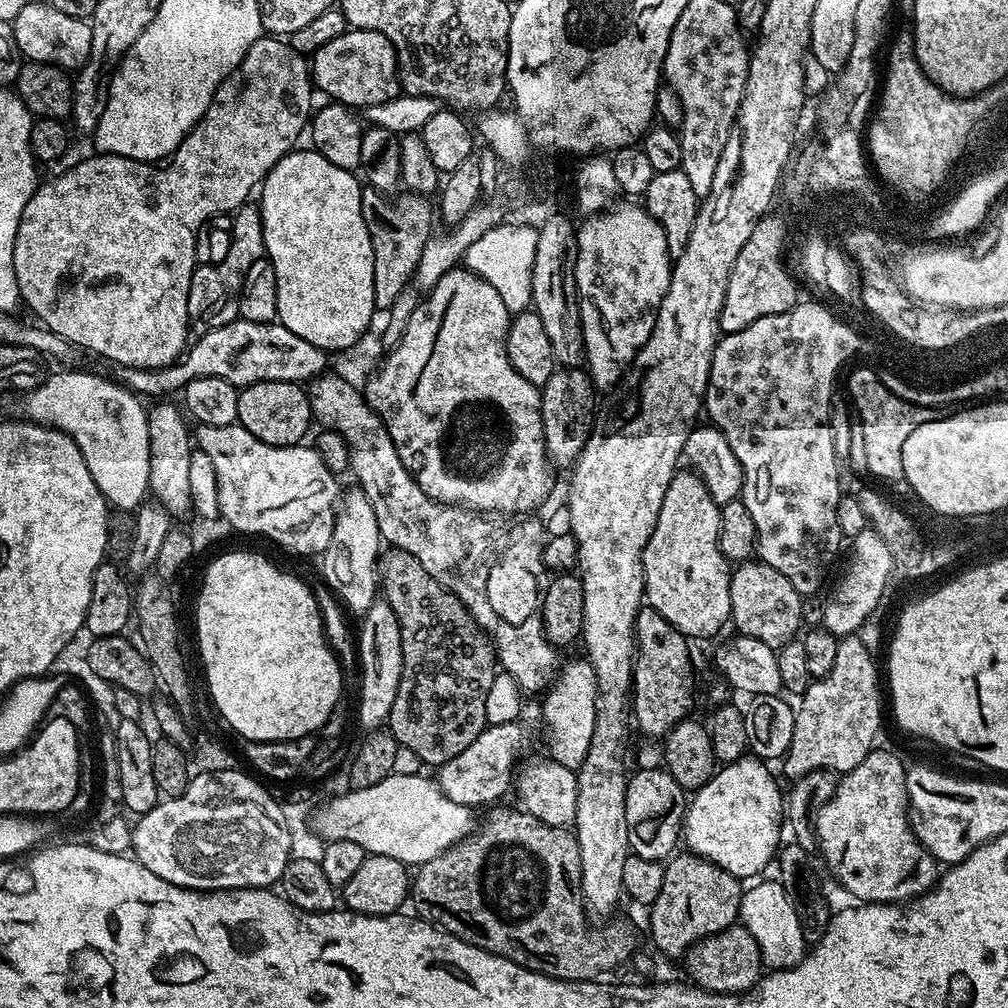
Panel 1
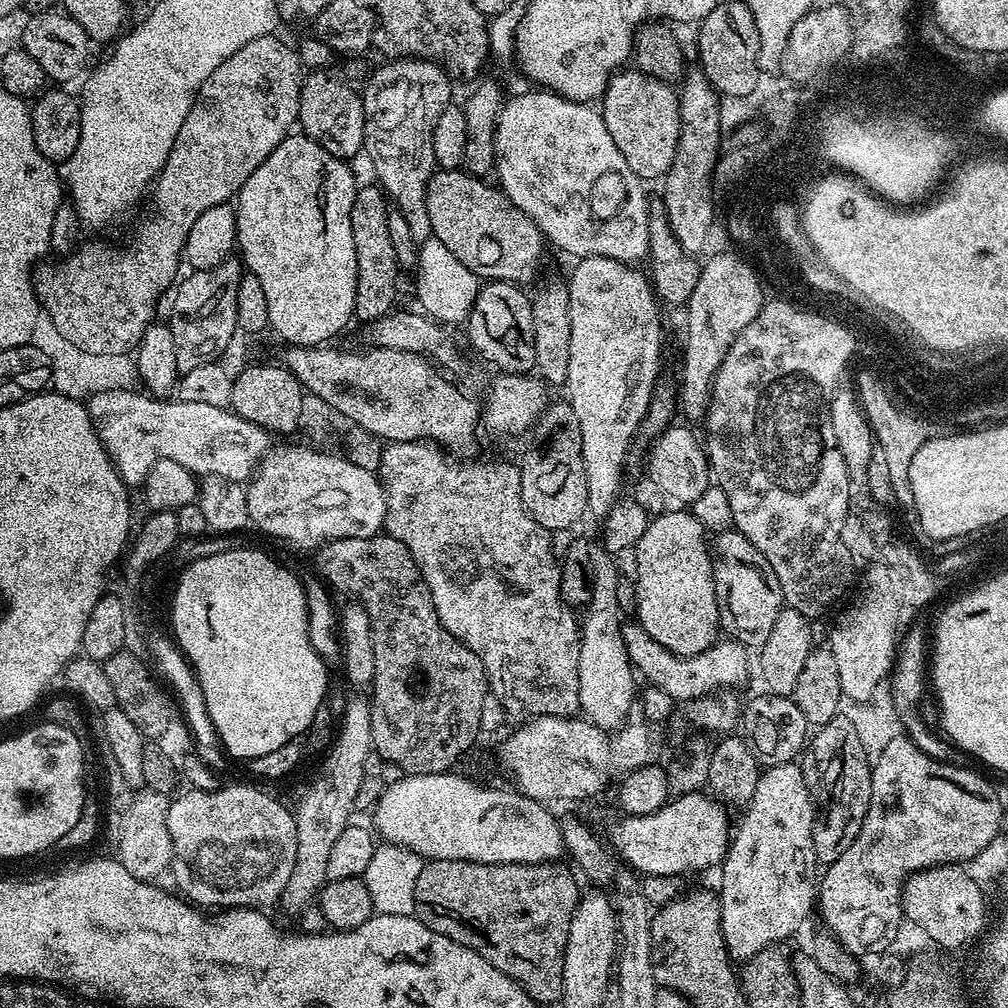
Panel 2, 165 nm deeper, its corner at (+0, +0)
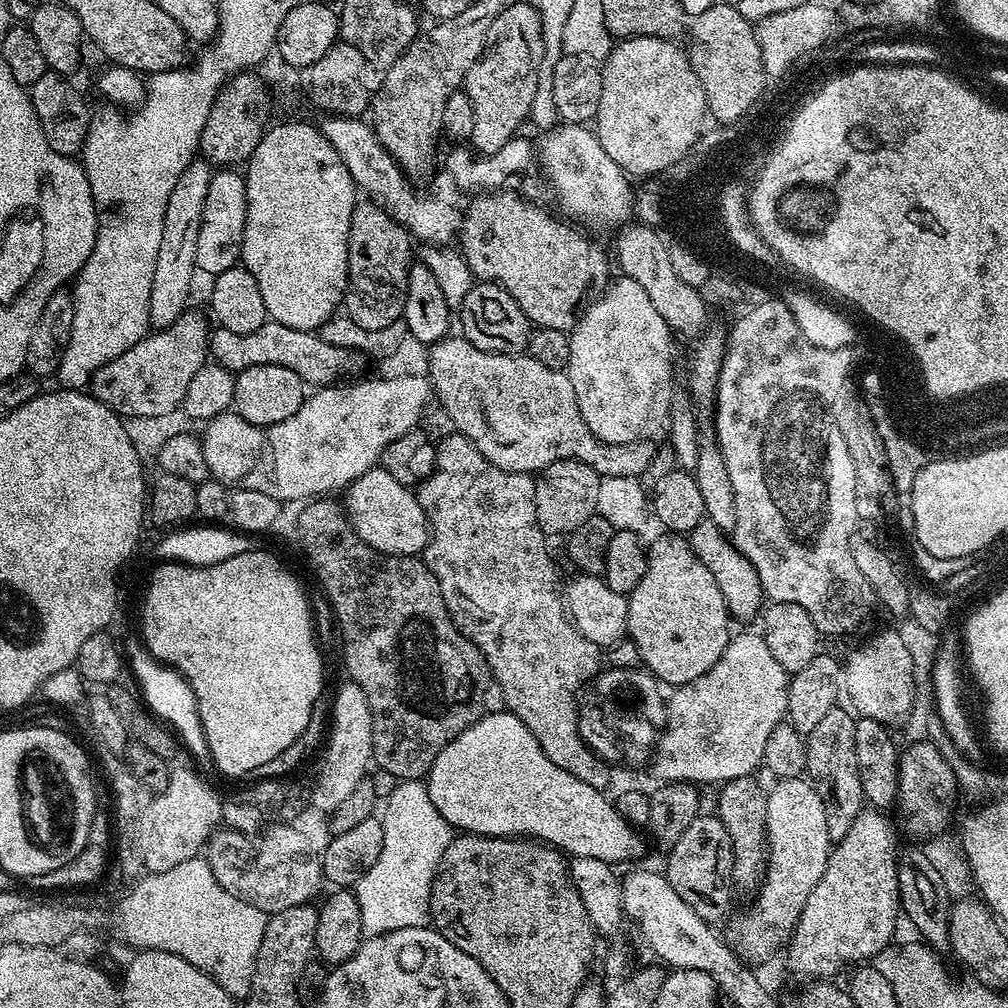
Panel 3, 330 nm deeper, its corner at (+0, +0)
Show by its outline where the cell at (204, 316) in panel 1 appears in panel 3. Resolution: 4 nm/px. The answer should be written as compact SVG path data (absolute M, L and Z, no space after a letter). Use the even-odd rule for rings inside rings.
M184 311L170 327L153 331L134 342L130 350L118 354L118 358L110 358L93 374L91 395L121 418L145 416L152 420L155 416L170 415L175 408L177 411L183 405L194 374L210 360L209 317L192 311Z

